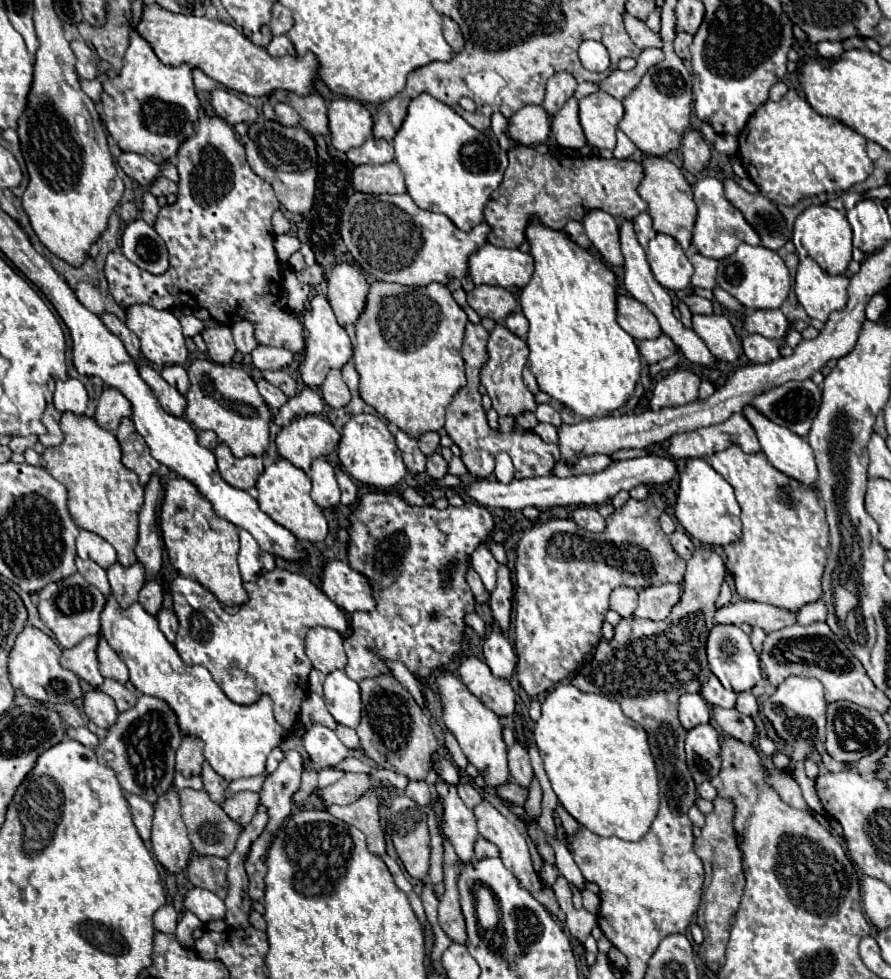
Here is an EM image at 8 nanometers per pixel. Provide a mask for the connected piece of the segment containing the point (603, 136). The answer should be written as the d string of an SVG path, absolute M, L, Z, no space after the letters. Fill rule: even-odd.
M602 90L580 100L580 124L592 148L612 150L616 146L616 128L622 116L622 102Z

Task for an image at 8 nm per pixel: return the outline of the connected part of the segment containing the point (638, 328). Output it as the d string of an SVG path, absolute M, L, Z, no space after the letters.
M632 296L616 298L616 316L618 316L618 324L636 340L656 338L662 332L656 316Z

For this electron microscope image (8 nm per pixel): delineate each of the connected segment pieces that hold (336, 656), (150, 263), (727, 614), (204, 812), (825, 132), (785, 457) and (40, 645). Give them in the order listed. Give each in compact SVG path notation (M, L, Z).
M310 628L306 634L306 654L312 666L324 674L330 674L332 670L342 670L346 666L342 636L332 628Z
M142 218L126 224L122 234L122 252L140 270L150 274L164 274L168 270L166 244Z
M740 600L732 602L728 606L722 606L714 612L714 622L716 624L750 624L762 628L766 634L780 630L784 626L790 626L796 622L794 612L782 610L770 604L760 604L760 602L750 602L750 600Z
M184 788L184 790L180 790L180 802L182 802L182 820L184 820L186 828L188 828L188 836L190 836L190 842L194 846L194 850L200 856L226 858L232 852L232 848L236 844L236 838L242 832L242 826L236 820L232 820L222 810L222 806L212 802L208 792L204 792L204 790Z
M796 90L778 100L766 100L738 134L738 158L750 180L772 202L794 206L806 196L844 192L864 182L874 164L866 156L866 138L846 124L820 116Z
M750 404L744 406L744 416L754 426L754 430L758 434L758 440L762 444L762 452L766 454L768 462L776 470L780 470L782 474L794 478L798 484L808 486L808 488L816 488L818 470L816 470L816 462L814 462L814 454L812 454L810 444L802 436L796 436L794 432L788 432L788 428L780 428L778 424L772 424L770 420L764 420L764 416L760 416L760 412L756 412L756 408L752 408Z
M26 626L10 652L10 682L14 688L22 690L28 698L44 702L44 704L66 704L82 696L80 680L74 672L60 666L60 646L42 630L34 626Z

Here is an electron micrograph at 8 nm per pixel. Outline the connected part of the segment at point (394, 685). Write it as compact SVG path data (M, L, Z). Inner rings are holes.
M388 672L362 680L360 690L362 720L356 732L366 756L386 770L404 774L408 780L424 780L430 772L430 758L438 750L438 740L432 732L428 714L424 714L410 692Z

